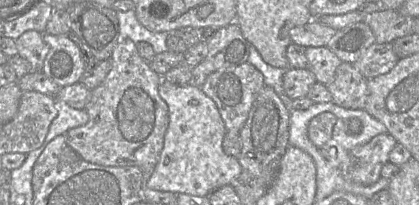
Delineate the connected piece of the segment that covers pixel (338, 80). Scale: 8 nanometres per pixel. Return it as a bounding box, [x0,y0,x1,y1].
[327,62,368,109]

